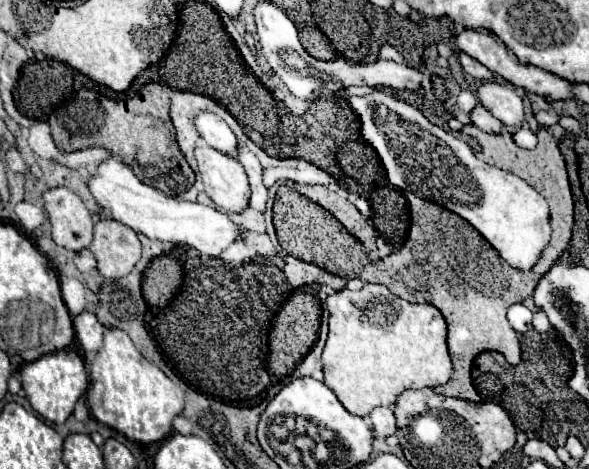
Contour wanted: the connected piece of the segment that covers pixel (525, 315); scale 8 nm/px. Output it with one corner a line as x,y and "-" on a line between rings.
512,304
508,308
508,320
516,332
526,332
532,326
532,310
524,304

